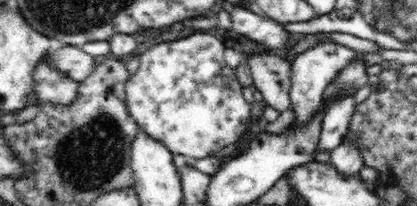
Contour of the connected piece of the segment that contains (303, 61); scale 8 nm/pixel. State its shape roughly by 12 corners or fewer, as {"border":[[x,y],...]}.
{"border":[[319,42],[291,60],[289,127],[319,111],[327,86],[361,59],[380,65],[378,52]]}

